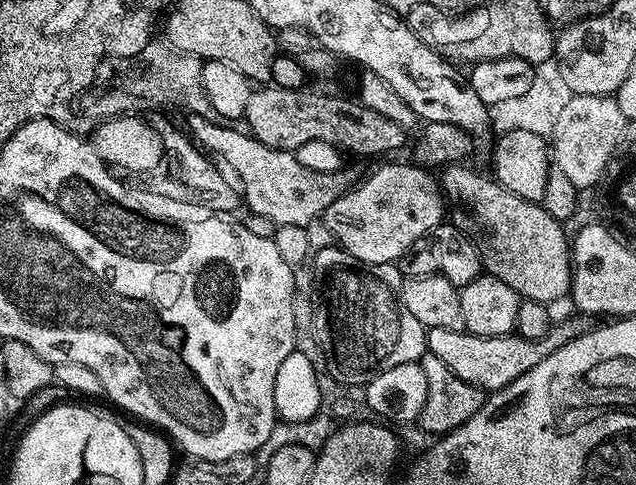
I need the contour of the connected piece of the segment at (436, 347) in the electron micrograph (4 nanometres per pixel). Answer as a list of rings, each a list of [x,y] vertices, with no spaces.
[[[575,317],[579,319],[567,319],[564,323],[556,322],[549,333],[540,339],[526,339],[514,333],[509,335],[473,335],[464,329],[450,331],[449,329],[427,328],[427,350],[433,357],[441,357],[461,381],[469,381],[474,387],[480,387],[483,392],[500,391],[505,389],[521,373],[529,373],[533,365],[545,361],[549,353],[561,349],[569,341],[581,337],[586,331],[590,331],[593,323],[587,317]]]

